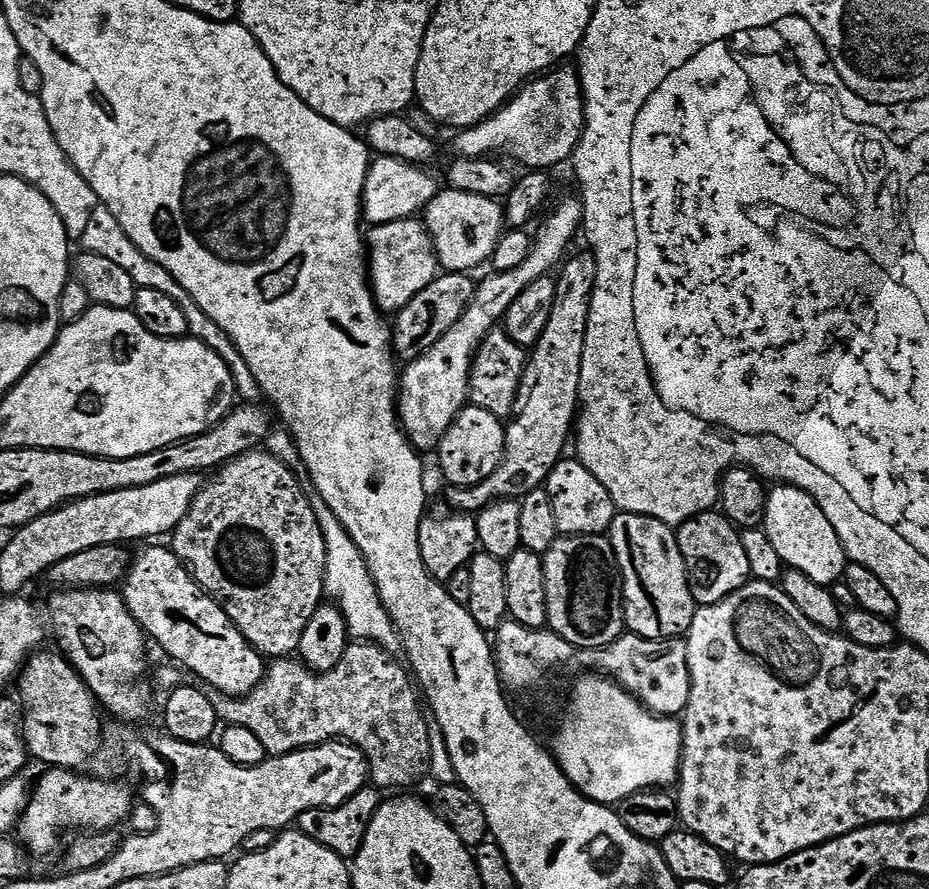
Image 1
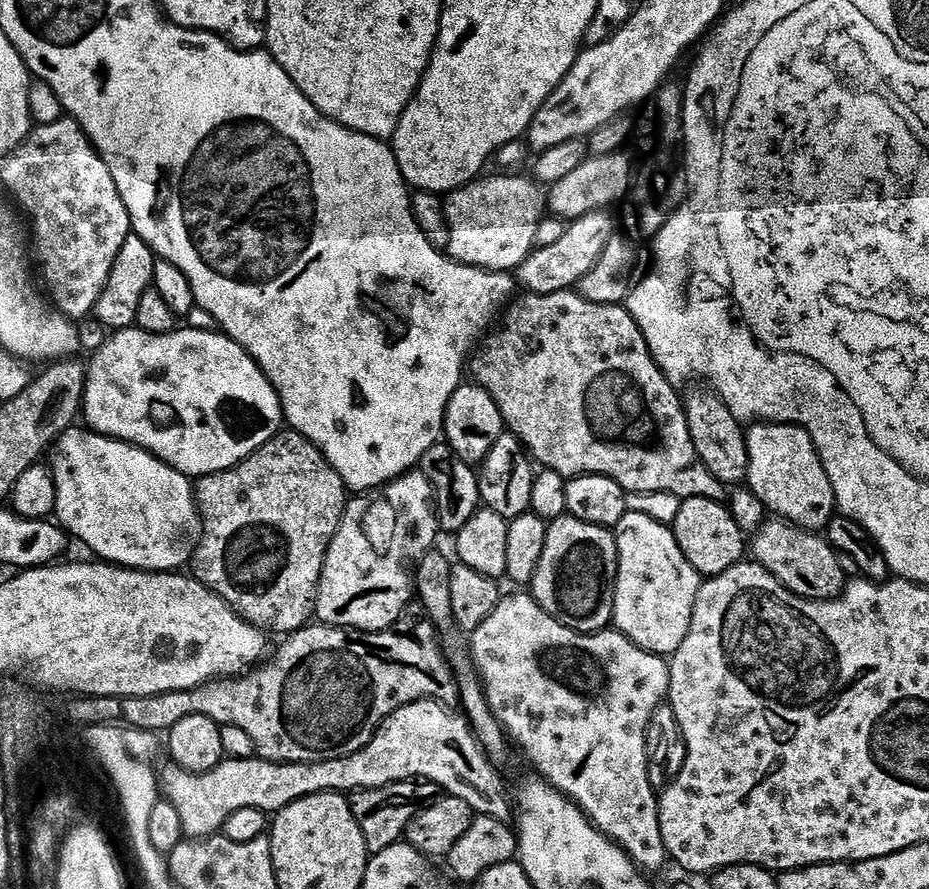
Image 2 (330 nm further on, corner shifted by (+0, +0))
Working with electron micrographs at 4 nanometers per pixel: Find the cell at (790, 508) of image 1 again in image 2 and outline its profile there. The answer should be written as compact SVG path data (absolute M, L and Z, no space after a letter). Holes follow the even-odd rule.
M755 423L747 429L748 479L747 487L763 502L773 517L803 528L806 532L819 533L827 529L832 517L837 515L834 486L816 453L814 442L806 430L794 424Z

